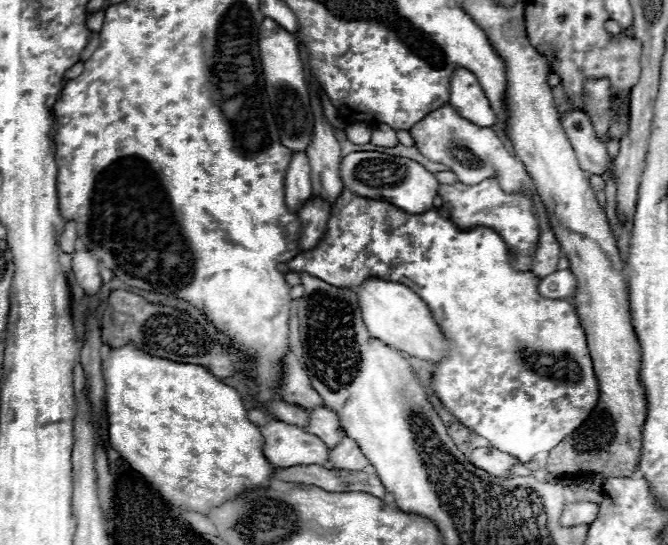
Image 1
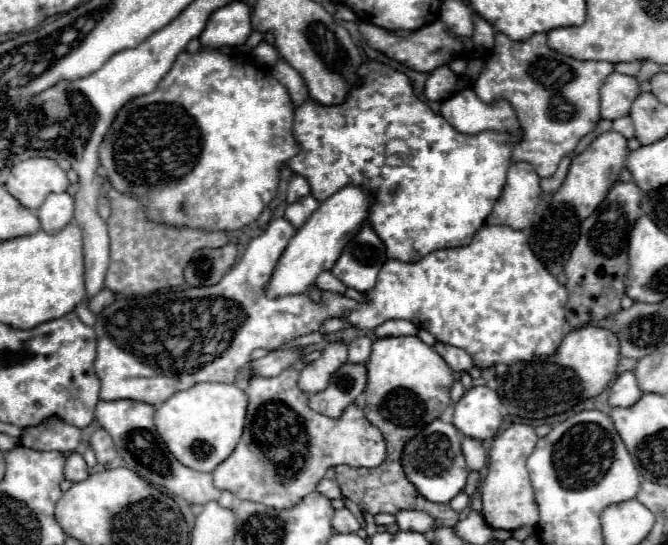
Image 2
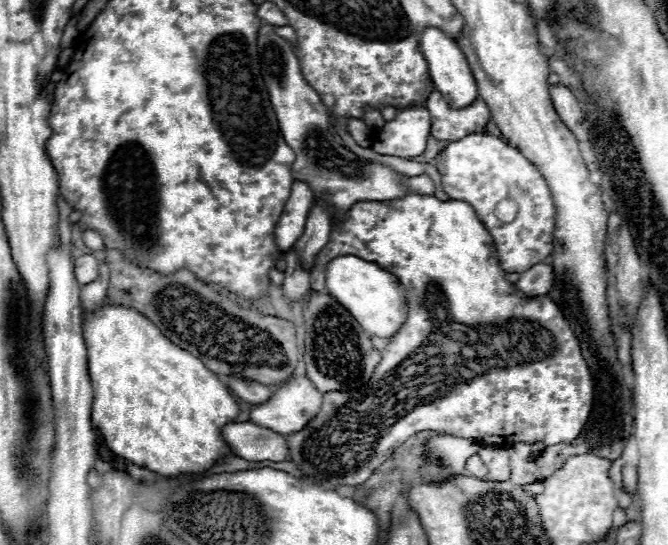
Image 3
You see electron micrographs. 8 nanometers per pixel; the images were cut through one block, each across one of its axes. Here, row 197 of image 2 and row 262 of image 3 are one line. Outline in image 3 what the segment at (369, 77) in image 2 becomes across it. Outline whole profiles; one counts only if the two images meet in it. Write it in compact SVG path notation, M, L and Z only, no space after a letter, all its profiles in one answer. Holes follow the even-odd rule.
M408 194L406 198L390 200L390 202L356 202L346 212L346 218L332 222L330 240L320 250L320 254L314 260L314 266L310 270L312 290L318 290L318 292L324 290L326 264L338 256L358 256L362 260L376 262L376 264L380 264L380 268L394 274L400 280L400 284L408 288L406 290L408 318L406 318L402 330L396 332L388 340L388 346L382 352L382 362L378 364L372 380L364 388L358 388L356 392L328 392L328 394L324 394L324 404L322 404L320 414L304 430L288 436L290 462L294 462L298 466L298 470L306 474L306 480L320 484L324 488L338 488L344 484L358 486L358 484L366 482L370 478L370 474L380 464L384 464L390 458L390 454L406 438L410 438L416 432L422 432L422 430L436 430L436 432L446 432L446 434L454 434L454 436L462 436L462 438L476 438L484 444L504 444L504 446L514 446L518 442L524 442L524 444L544 442L546 446L554 446L554 444L572 442L574 438L578 438L584 424L588 422L588 416L592 410L592 400L594 400L594 384L592 384L592 376L590 376L590 370L586 366L586 360L582 358L580 342L578 342L576 334L572 332L570 324L566 322L566 318L562 316L562 312L554 300L550 300L548 296L530 298L530 296L522 294L520 290L516 290L516 286L506 280L506 272L500 268L500 262L496 256L494 240L490 238L490 232L482 226L482 222L478 220L478 216L474 214L474 208L470 204L460 202L460 200L440 202L434 196L420 196L420 194ZM484 324L486 324L486 336L480 336L478 326L484 326ZM422 386L436 386L436 388L434 388L434 392L418 392ZM486 436L526 436L526 438L486 438Z

